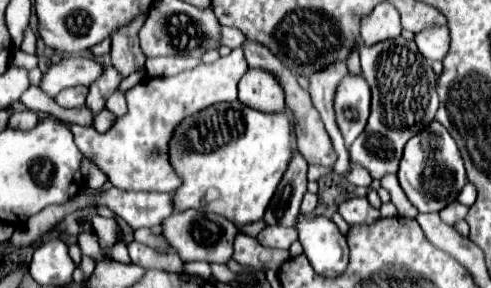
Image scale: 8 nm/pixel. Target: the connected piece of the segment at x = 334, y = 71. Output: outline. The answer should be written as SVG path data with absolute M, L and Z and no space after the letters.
M333 64L329 68L325 68L323 72L317 72L309 78L309 94L313 100L313 106L317 108L317 112L321 114L321 120L325 124L325 130L333 142L333 148L337 152L337 162L333 166L333 172L341 178L347 178L349 174L349 150L343 142L343 136L339 132L339 126L335 124L335 108L333 108L333 100L335 100L335 88L339 86L339 80L343 80L343 76L347 76L347 66L345 64Z

